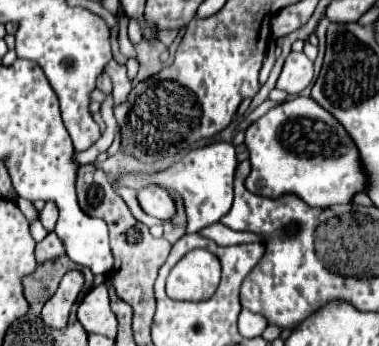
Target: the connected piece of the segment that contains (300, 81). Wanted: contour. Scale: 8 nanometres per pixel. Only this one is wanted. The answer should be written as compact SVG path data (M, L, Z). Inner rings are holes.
M290 52L284 62L282 74L276 82L276 88L288 94L298 94L312 82L312 76L314 76L312 60L304 52Z

